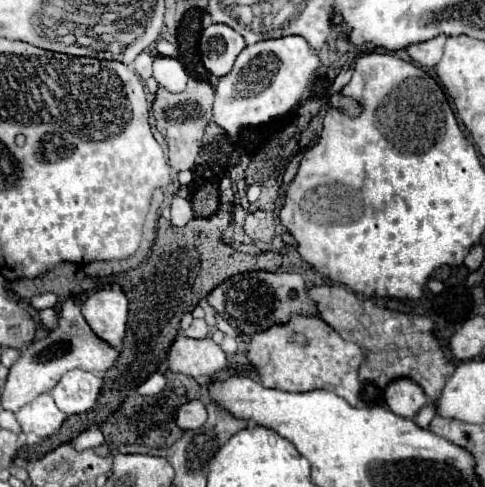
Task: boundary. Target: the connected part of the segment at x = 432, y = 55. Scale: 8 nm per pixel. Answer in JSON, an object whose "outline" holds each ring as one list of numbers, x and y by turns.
{"outline":[[443,34,441,36,435,36,431,40,425,40,425,42,419,42,419,44,411,44,407,46,407,54,411,56,413,62,425,66,425,68,433,68,439,60,441,60,441,54,443,54]]}

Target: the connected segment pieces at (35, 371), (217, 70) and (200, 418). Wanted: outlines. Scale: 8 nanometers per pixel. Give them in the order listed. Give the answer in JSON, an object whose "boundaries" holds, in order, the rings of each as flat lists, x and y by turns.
{"boundaries":[[[67,298,61,302,59,326,53,332,49,332,45,338,29,344,25,352,21,352,17,362,9,368,9,376,1,392,1,408,17,412,21,406,31,402,39,394,49,392,65,372,73,368,87,370,87,372,105,372,107,368,113,366,115,358,117,352,111,346,107,346,107,342,99,340,95,332,87,326,85,318,81,316,79,304]],[[211,24,201,36,201,60,215,76,227,76,235,58,245,48,245,40,225,24]],[[191,400,183,404,177,412,177,424,183,430,197,430,207,420,207,408,201,400]]]}

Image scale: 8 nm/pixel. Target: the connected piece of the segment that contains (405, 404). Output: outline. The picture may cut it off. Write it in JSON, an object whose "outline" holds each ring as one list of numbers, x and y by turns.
{"outline":[[411,378,391,380,385,386,383,394,385,394,385,402,389,410,403,418,413,418,427,404,427,394]]}

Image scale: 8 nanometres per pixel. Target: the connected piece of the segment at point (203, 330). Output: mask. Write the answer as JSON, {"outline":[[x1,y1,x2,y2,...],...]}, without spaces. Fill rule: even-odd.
{"outline":[[193,320,193,324,185,330,189,338,207,338,209,336,209,326,205,320]]}

